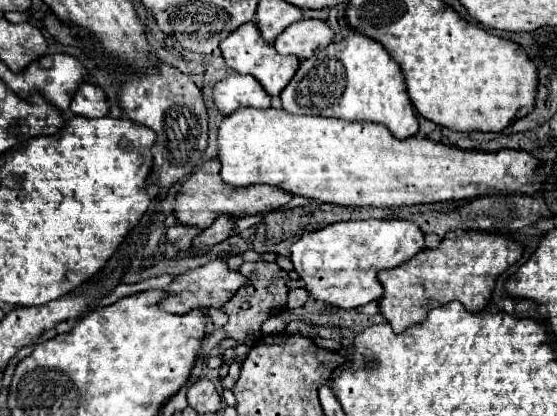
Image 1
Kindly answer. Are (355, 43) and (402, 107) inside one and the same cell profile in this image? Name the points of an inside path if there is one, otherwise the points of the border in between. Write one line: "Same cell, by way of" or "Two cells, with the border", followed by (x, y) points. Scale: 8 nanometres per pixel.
Same cell, by way of (355, 54), (391, 87)

